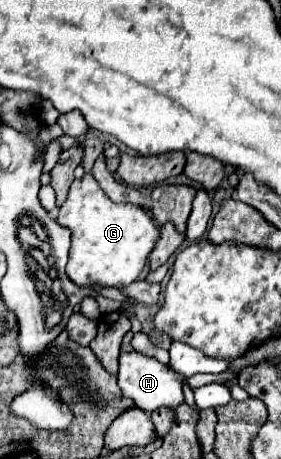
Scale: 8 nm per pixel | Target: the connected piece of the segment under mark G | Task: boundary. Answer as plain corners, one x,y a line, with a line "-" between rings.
86,174
82,180
74,180
66,202
60,206
56,222
72,232
66,276
80,288
124,288
132,284
146,266
148,254
160,236
154,220
148,216
148,210
136,204
112,202
92,174

